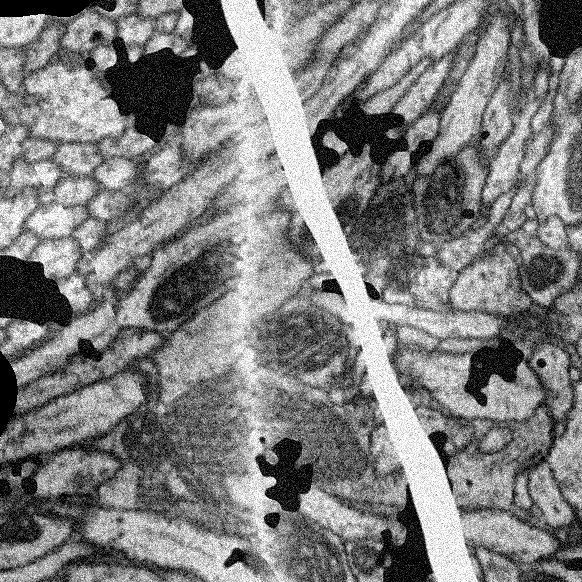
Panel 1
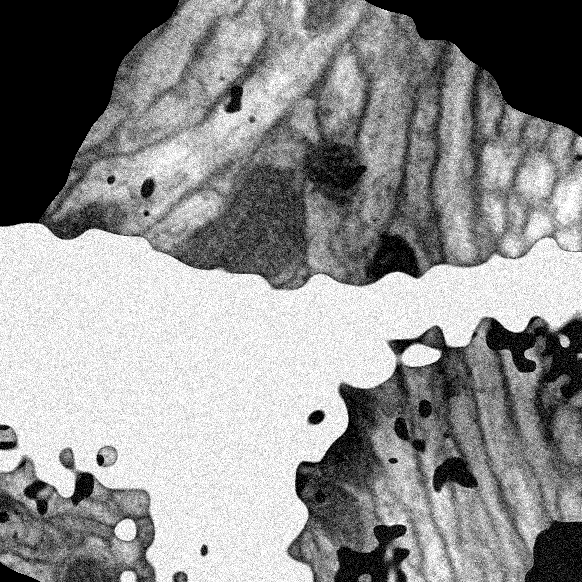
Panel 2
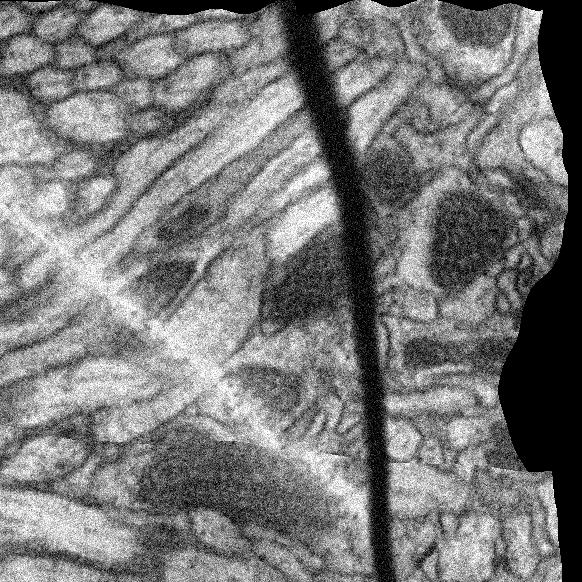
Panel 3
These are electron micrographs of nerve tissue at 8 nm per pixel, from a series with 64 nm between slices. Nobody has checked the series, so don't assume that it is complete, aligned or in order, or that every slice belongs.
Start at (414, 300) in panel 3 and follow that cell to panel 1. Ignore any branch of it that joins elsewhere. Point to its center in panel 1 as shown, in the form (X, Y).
(553, 233)

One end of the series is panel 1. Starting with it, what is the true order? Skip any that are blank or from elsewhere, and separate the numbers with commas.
1, 2, 3

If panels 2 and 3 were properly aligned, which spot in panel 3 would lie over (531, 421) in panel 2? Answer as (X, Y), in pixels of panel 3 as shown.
(197, 125)

